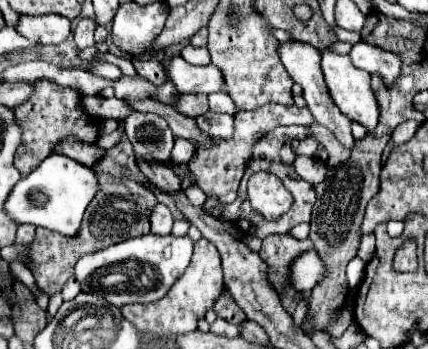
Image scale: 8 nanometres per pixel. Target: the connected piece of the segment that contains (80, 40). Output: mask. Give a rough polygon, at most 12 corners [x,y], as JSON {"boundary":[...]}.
{"boundary":[[92,18],[78,20],[74,42],[80,50],[94,46]]}

